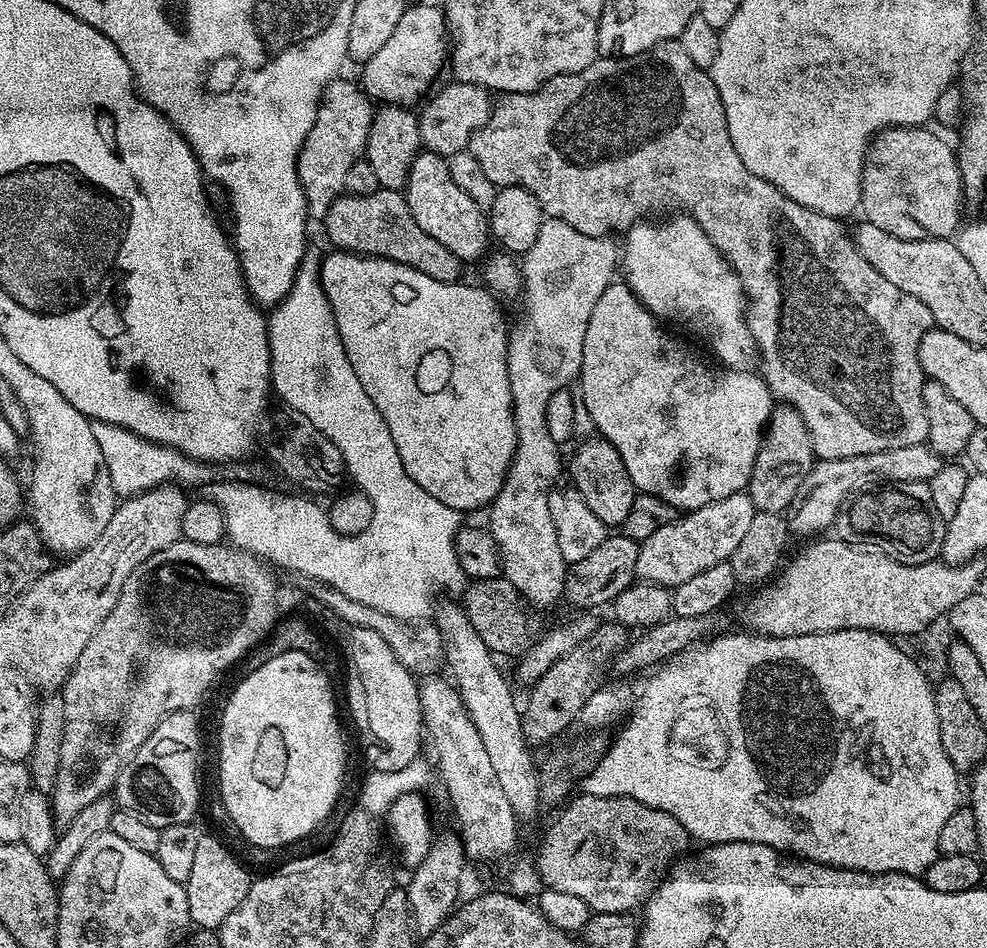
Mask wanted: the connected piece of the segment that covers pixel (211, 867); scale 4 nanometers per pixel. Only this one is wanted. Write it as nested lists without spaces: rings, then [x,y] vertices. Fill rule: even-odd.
[[[201,834],[186,885],[188,894],[188,919],[197,929],[216,930],[230,918],[230,913],[238,910],[242,898],[246,898],[250,875],[236,861],[236,856],[220,840],[208,834]]]

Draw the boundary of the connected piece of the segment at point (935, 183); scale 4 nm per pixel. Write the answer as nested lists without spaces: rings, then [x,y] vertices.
[[[917,126],[914,128],[885,128],[872,137],[872,143],[868,146],[868,152],[864,156],[864,169],[862,170],[862,186],[860,187],[860,208],[864,212],[863,219],[869,224],[879,226],[886,230],[886,234],[894,234],[894,238],[906,238],[907,240],[946,240],[957,235],[961,227],[960,204],[962,205],[962,193],[964,187],[960,181],[960,167],[956,162],[956,154],[953,145],[948,145],[936,132],[931,132],[931,127]]]

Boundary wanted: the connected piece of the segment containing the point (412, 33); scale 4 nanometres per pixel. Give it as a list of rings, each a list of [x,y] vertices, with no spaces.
[[[415,4],[404,9],[402,18],[398,18],[398,26],[394,26],[394,34],[390,34],[386,46],[382,46],[382,50],[378,50],[374,58],[363,61],[362,87],[373,101],[381,105],[415,105],[415,100],[435,82],[440,67],[443,64],[445,67],[450,41],[443,11],[437,5],[435,8],[432,4]]]

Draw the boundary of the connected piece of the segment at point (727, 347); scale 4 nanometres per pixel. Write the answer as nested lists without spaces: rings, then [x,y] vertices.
[[[672,214],[669,220],[655,224],[652,218],[645,218],[632,225],[623,237],[622,280],[650,311],[661,321],[681,324],[688,332],[693,332],[700,340],[712,347],[719,363],[726,368],[748,370],[757,359],[756,341],[748,328],[746,319],[746,297],[740,285],[740,277],[728,265],[722,253],[710,242],[710,238],[698,226],[698,222],[687,214]]]

